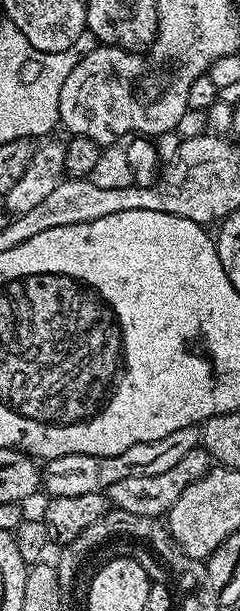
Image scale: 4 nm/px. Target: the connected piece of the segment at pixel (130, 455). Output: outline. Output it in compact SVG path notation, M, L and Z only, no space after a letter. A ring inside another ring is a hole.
M194 426L183 430L175 430L171 434L167 434L167 438L159 438L155 442L139 442L135 446L127 446L127 450L123 450L119 454L111 454L110 456L67 454L66 456L60 456L44 465L43 492L46 492L46 497L49 498L55 496L71 498L74 494L91 494L92 492L108 493L109 488L115 486L115 482L121 481L122 478L151 478L151 474L163 474L166 470L171 470L171 466L177 465L190 450L195 450L200 442L201 429Z

